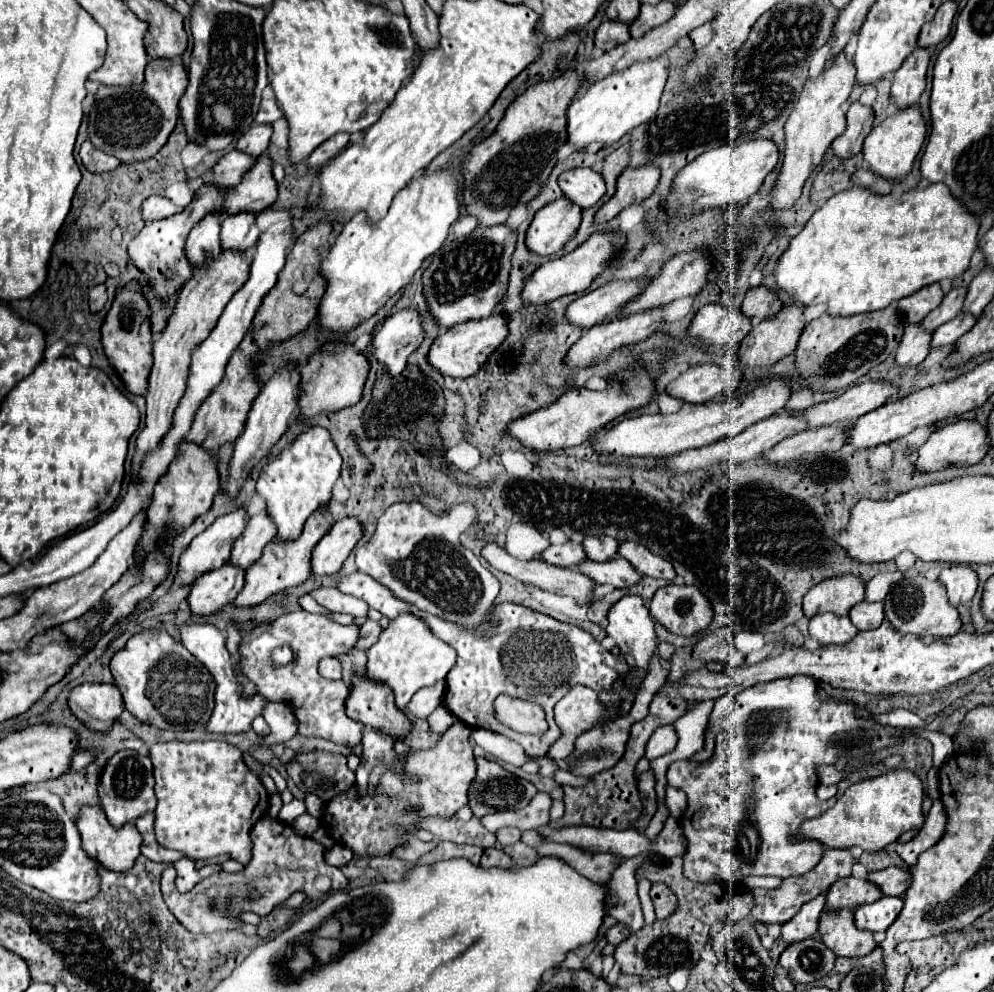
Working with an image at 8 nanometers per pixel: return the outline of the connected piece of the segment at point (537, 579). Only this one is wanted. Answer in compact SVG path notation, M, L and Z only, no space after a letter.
M486 544L482 548L482 558L496 570L504 572L504 574L510 574L514 578L518 578L520 582L526 582L526 584L534 584L546 592L552 592L552 594L558 594L558 596L572 596L578 604L588 604L588 602L594 602L594 596L592 596L592 586L594 582L584 576L580 570L576 568L562 568L562 566L552 566L544 560L518 560L514 556L510 556L504 548L500 548L498 544Z

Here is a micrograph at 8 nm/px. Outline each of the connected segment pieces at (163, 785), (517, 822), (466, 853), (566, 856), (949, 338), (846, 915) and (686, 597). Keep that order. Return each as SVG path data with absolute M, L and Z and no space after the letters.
M196 740L196 742L178 742L178 744L158 742L150 748L150 760L154 764L154 778L156 778L154 792L158 806L154 810L156 816L154 834L158 844L164 848L174 848L184 852L184 856L192 862L228 854L230 860L236 860L242 866L246 866L252 856L250 828L268 812L270 796L262 786L262 782L258 780L258 776L246 766L240 748L216 740L208 740L208 742Z
M538 792L530 804L518 812L496 812L496 814L488 814L488 818L484 818L484 828L488 828L490 832L496 832L498 828L504 826L514 826L518 830L536 830L538 826L548 824L548 810L550 810L552 798L548 792Z
M438 842L438 846L422 856L422 864L434 864L448 858L468 858L472 864L480 864L482 848L470 844L454 844L454 842Z
M542 842L540 846L536 846L536 852L538 856L550 856L550 854L560 856L570 866L574 866L574 870L578 870L580 874L584 874L594 882L608 882L612 878L612 872L618 866L618 860L612 854L602 854L602 852L592 854L568 844Z
M964 312L958 314L950 322L936 328L936 332L932 334L932 346L944 346L944 344L956 342L960 336L964 336L976 324L976 320L978 320L978 316L964 314Z
M850 910L840 912L822 912L818 932L822 942L834 950L836 956L860 958L870 954L878 944L872 938L872 932L858 930Z
M668 584L656 590L650 614L670 632L692 636L712 622L712 604L696 586Z

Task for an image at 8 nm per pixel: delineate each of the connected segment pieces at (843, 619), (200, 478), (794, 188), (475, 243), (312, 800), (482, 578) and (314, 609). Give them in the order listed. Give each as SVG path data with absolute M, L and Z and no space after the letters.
M832 612L812 616L808 630L810 630L810 636L818 640L820 646L846 644L858 634L856 626L850 622L848 616L836 616Z
M186 438L180 440L176 458L172 466L168 466L164 478L156 482L154 496L148 506L148 522L146 522L146 534L140 538L136 550L144 546L144 550L152 550L156 546L156 540L162 536L162 526L172 526L172 538L182 532L196 516L210 510L214 496L220 490L220 474L218 474L218 456L208 454L208 450L200 450L196 442L188 442Z
M840 52L828 60L828 66L816 78L806 80L800 100L794 106L794 110L784 126L784 130L786 130L784 164L782 164L778 180L776 180L776 186L770 192L770 208L786 210L798 200L806 178L820 164L826 148L832 144L834 138L838 138L844 132L846 102L856 84L854 76L856 76L856 68L852 66L852 60L846 58L846 52Z
M508 224L482 228L464 238L456 238L442 246L430 266L422 274L424 296L440 326L454 326L474 318L486 318L504 298L508 288L508 274L512 268L512 254L516 248L516 232Z
M307 793L304 799L307 812L316 818L320 818L324 810L324 802L315 794Z
M418 500L398 502L390 506L384 512L384 516L378 520L372 540L356 548L356 566L360 572L372 576L376 582L392 590L394 596L400 596L400 600L416 606L418 610L444 618L446 622L456 622L466 630L484 632L486 628L496 626L496 616L492 614L492 608L500 592L500 582L494 578L494 574L488 568L480 564L480 560L468 548L460 544L460 534L468 530L476 520L478 520L478 510L472 502L456 502L442 516L430 512Z
M306 594L302 596L299 599L299 604L302 607L302 609L312 612L314 614L319 614L319 615L328 615L330 614L330 611L322 606L320 606L314 599L309 595Z

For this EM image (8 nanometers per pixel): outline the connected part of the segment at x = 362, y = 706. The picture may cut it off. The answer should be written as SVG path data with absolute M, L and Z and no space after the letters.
M354 674L352 690L344 702L346 714L362 722L366 728L376 728L392 738L406 736L412 730L412 722L408 716L396 708L394 694L384 682L376 682L366 674Z

